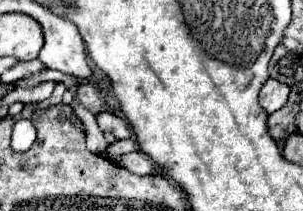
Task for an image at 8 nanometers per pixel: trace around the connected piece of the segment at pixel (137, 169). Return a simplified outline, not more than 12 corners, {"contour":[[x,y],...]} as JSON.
{"contour":[[144,152],[122,156],[134,174],[152,174],[154,164]]}

